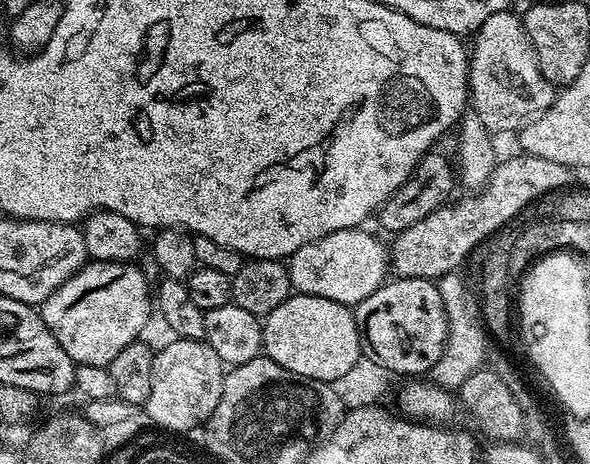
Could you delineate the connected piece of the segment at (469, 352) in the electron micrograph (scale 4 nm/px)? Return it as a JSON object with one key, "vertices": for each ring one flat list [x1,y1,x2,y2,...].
{"vertices":[[445,274,438,278,436,282,440,298,443,299,444,311,448,319,448,343,445,345,443,355,439,362,430,370,430,378,434,384,441,385,450,391,458,390,464,379,473,374,477,369,482,368,487,359,489,348,487,349,487,331,484,327,484,321,481,320,480,302,467,289,460,274]]}

